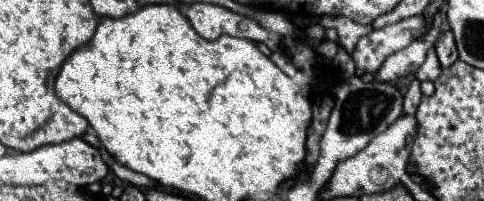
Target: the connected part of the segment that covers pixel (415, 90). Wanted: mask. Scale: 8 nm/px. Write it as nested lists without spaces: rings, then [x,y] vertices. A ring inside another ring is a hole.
[[[415,78],[405,94],[405,104],[403,104],[403,114],[415,114],[415,108],[419,106],[419,100],[421,100],[421,82]]]

